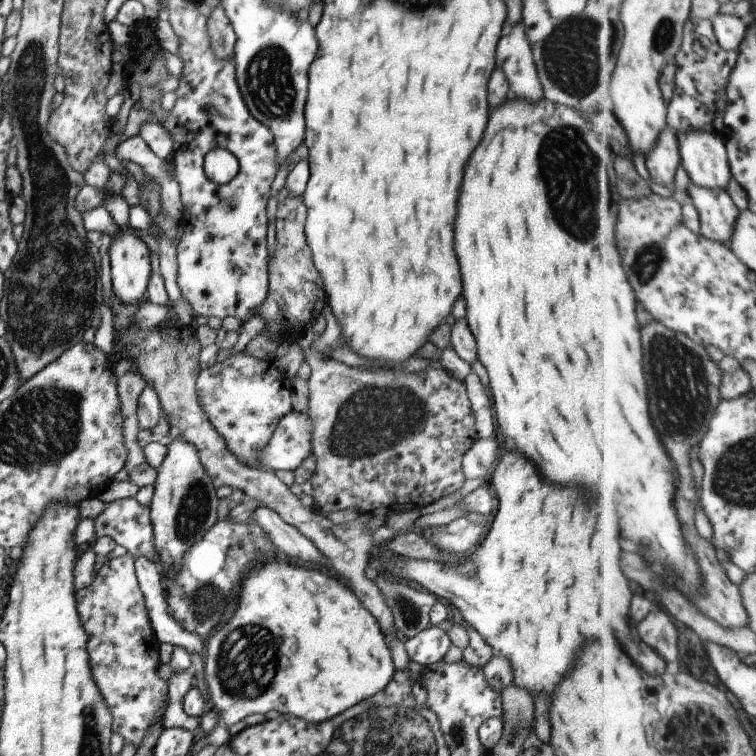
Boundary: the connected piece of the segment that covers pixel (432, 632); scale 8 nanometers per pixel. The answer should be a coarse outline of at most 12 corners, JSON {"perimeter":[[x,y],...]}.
{"perimeter":[[444,625],[404,643],[422,668],[440,662],[452,645]]}

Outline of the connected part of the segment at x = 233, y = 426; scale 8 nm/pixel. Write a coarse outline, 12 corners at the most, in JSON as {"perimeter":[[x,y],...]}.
{"perimeter":[[245,352],[201,370],[200,406],[260,469],[292,408],[284,376]]}

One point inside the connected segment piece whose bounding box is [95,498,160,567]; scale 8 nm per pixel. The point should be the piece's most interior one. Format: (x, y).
(127, 522)

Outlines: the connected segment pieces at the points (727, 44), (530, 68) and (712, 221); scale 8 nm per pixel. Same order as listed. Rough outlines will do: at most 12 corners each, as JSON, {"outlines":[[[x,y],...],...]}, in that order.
{"outlines":[[[720,12],[712,20],[718,42],[741,50],[748,23]],[[524,26],[504,30],[496,64],[514,98],[538,102],[538,79]],[[693,182],[702,233],[732,246],[741,212],[726,190]]]}

